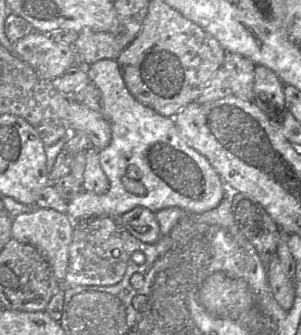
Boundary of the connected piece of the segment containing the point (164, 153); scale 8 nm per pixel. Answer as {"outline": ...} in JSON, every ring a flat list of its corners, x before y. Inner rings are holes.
{"outline":[[99,60,88,66,87,73,101,93,101,114,112,134,110,145,97,150,109,189,103,195,83,190,68,202,66,215,75,222,96,216,120,217,138,206,154,214,170,207,178,207,193,215,215,209,225,197,228,187,208,159,186,144,174,119,142,105,129,93,116,60],[126,175,143,185,144,195,125,189,122,177]]}

